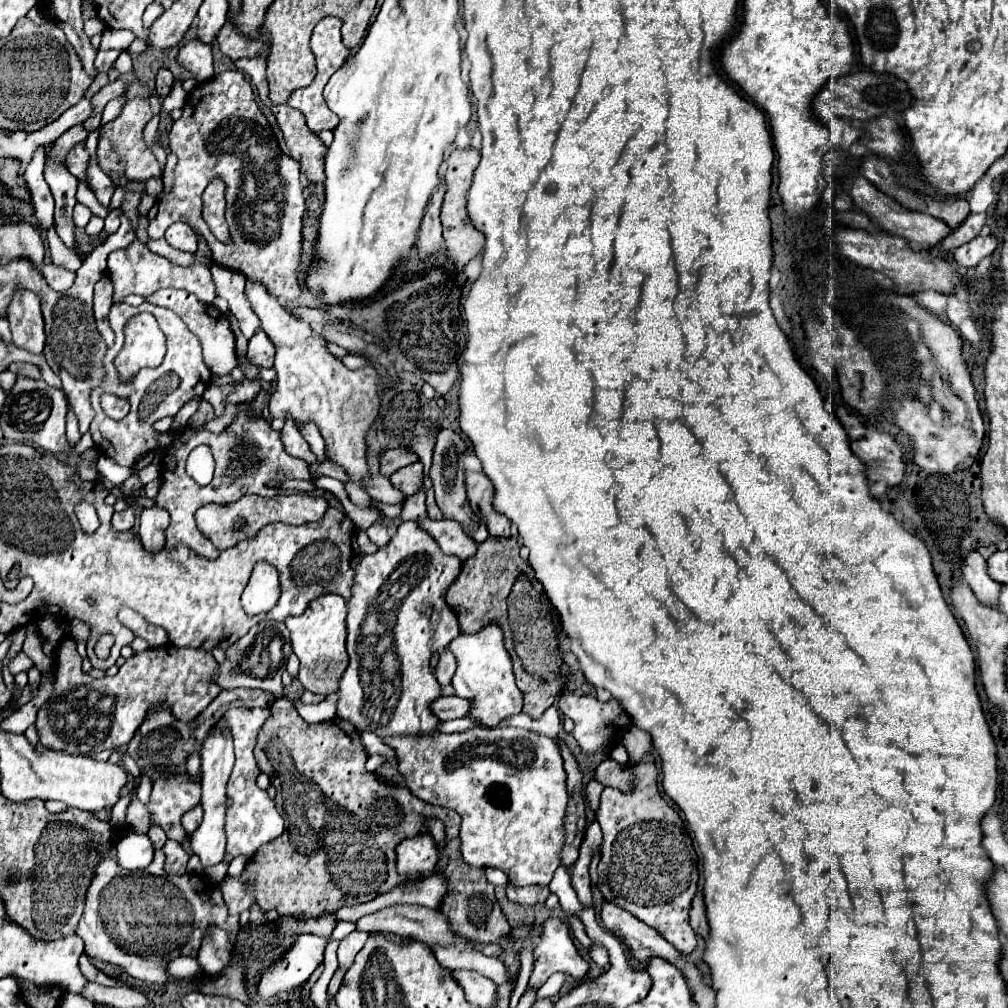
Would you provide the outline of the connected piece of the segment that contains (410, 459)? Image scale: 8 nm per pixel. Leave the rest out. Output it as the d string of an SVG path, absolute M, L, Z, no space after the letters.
M402 447L402 449L392 449L392 451L386 451L382 455L382 469L380 473L390 477L394 471L410 465L410 463L416 463L420 457L412 451L412 447Z

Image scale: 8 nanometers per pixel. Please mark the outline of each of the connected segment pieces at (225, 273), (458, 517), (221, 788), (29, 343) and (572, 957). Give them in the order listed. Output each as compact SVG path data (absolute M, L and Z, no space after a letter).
M214 265L210 271L214 275L218 295L228 299L230 311L238 319L244 337L250 339L258 331L258 317L250 309L250 301L246 299L246 277L244 277L244 273L238 273L234 269L232 271L222 269L222 265Z
M438 429L436 447L434 447L434 465L432 465L430 477L432 477L434 491L436 491L436 503L442 509L444 517L462 523L466 533L470 537L474 537L474 541L482 543L484 539L488 539L490 533L488 533L486 523L474 515L474 511L468 503L468 497L466 497L466 479L464 479L464 463L462 463L464 451L468 451L468 445L454 429Z
M218 729L208 733L202 751L202 809L204 809L204 819L200 827L192 833L190 837L190 847L192 851L200 857L202 867L212 867L218 865L224 859L224 847L226 847L226 783L230 779L232 767L234 767L234 747L230 741L230 731L228 729Z
M16 291L8 307L8 321L12 329L12 341L16 347L26 349L34 355L44 351L44 319L40 301L32 291Z
M548 919L544 923L544 931L540 935L540 943L534 949L534 973L530 977L530 987L540 987L546 979L562 971L582 981L588 975L588 961L576 951L574 941L570 937L568 925L562 919Z

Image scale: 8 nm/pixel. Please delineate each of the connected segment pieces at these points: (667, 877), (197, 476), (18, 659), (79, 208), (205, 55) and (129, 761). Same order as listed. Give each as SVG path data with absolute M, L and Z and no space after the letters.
M654 761L636 763L636 787L632 793L620 793L618 789L604 787L602 801L596 811L596 817L602 825L604 841L600 849L600 865L598 865L598 887L606 901L616 903L618 907L630 911L634 917L644 921L646 925L658 929L674 947L682 953L692 953L696 949L696 933L688 925L688 913L692 899L698 891L698 861L692 847L692 839L684 827L680 815L662 799L658 791L658 767Z
M206 445L196 447L187 458L187 473L200 486L205 486L211 482L214 469L215 461L212 451Z
M24 651L16 653L16 655L8 661L8 671L10 671L12 675L18 675L20 671L28 671L30 667L32 667L32 659L30 659Z
M77 202L73 210L73 221L76 227L84 228L92 216L93 214L88 207Z
M200 41L186 43L186 51L182 49L178 53L178 61L192 71L192 75L200 81L208 81L214 77L212 73L212 49L210 45L204 45Z
M119 752L119 754L121 755L121 762L123 766L133 776L135 780L136 783L135 789L136 789L136 787L140 782L140 768L137 766L135 761L128 755L127 752L125 753Z

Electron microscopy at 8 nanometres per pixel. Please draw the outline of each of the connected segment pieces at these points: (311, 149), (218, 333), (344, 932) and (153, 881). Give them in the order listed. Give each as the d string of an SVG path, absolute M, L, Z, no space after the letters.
M274 105L272 113L284 133L290 157L300 163L302 175L310 183L324 185L324 159L326 159L326 145L318 139L314 131L308 129L304 115L290 105Z
M176 288L160 289L148 296L148 301L156 303L160 307L172 309L186 323L186 327L198 337L198 341L202 345L204 361L206 361L206 365L210 367L212 373L228 375L234 367L238 367L238 361L236 361L236 337L234 337L234 333L230 329L230 321L212 303L202 303L202 301L198 301L196 295Z
M342 921L338 923L331 936L329 937L316 937L316 935L298 935L296 941L292 943L292 947L280 957L276 959L264 973L262 973L262 979L260 979L260 985L258 985L258 995L262 1001L268 1001L272 997L282 997L288 989L296 987L296 985L302 985L310 975L312 971L316 969L316 965L322 961L322 955L324 955L324 947L326 947L330 939L338 939L341 941L356 929L356 925L353 922Z
M162 849L154 853L154 861L146 869L128 871L128 869L122 869L114 857L102 859L102 865L98 865L98 873L86 893L84 915L76 929L76 933L84 939L88 955L114 963L122 967L130 977L138 981L146 981L150 985L164 985L166 981L172 981L166 975L166 963L172 957L178 957L178 955L196 957L206 925L214 923L218 927L230 929L232 933L238 931L238 917L232 917L228 913L222 893L214 881L210 881L208 877L198 877L188 873L182 877L178 875L172 877L164 871L164 861L166 861L166 855Z

